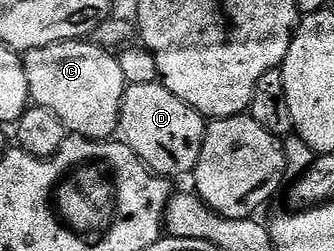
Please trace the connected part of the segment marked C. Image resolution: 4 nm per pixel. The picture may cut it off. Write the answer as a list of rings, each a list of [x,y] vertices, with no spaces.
[[[90,40],[62,41],[22,54],[30,100],[38,108],[53,111],[68,134],[106,141],[116,136],[123,92],[128,83],[114,52]]]

